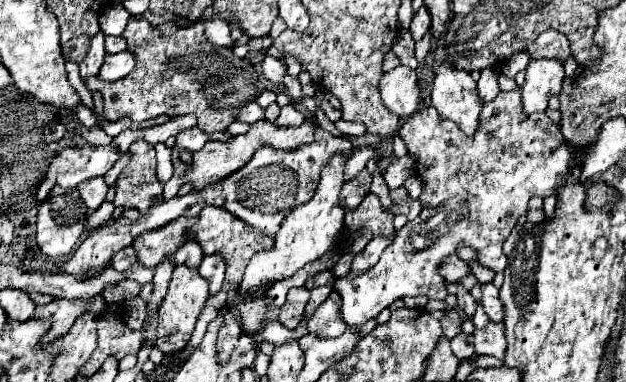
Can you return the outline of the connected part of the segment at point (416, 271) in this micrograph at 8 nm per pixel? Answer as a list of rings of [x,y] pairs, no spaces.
[[[499,92],[499,96],[485,104],[481,110],[481,122],[471,136],[463,134],[455,122],[439,118],[433,106],[417,110],[399,130],[407,150],[417,158],[417,176],[423,180],[421,204],[423,212],[419,218],[407,222],[397,234],[395,242],[383,252],[381,260],[363,276],[337,278],[333,288],[341,292],[343,306],[341,318],[347,326],[363,326],[367,320],[379,316],[379,312],[391,306],[403,296],[427,296],[445,300],[445,280],[437,272],[437,264],[457,250],[457,244],[463,242],[479,254],[479,264],[491,268],[493,272],[503,272],[507,262],[501,250],[505,238],[511,234],[519,216],[527,212],[527,204],[533,196],[551,196],[569,176],[569,162],[573,162],[575,150],[567,146],[561,138],[561,130],[551,122],[545,112],[527,114],[523,110],[519,92]]]

